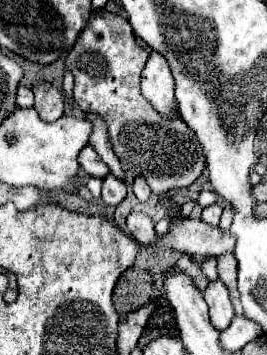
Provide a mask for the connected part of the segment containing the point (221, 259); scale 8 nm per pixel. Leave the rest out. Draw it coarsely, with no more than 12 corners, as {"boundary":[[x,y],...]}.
{"boundary":[[233,254],[217,256],[219,280],[229,288],[235,312],[241,316],[237,292],[237,260]]}

